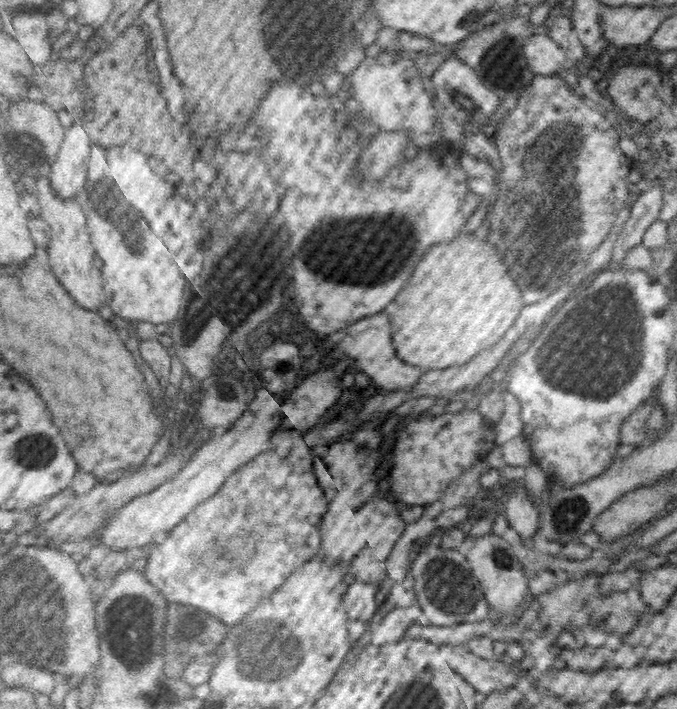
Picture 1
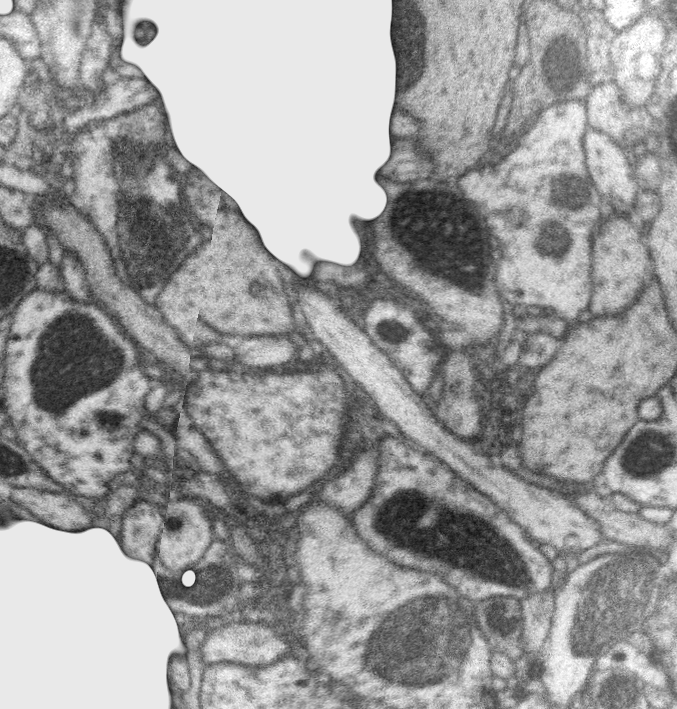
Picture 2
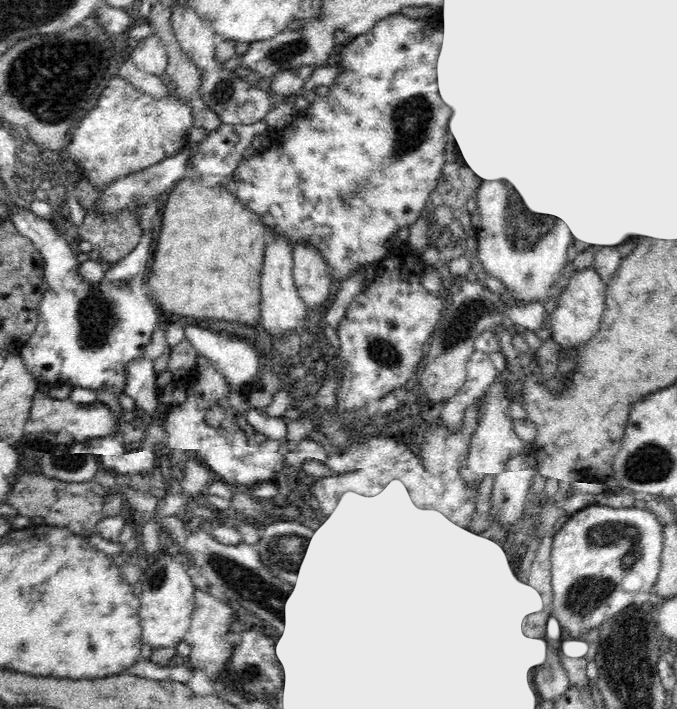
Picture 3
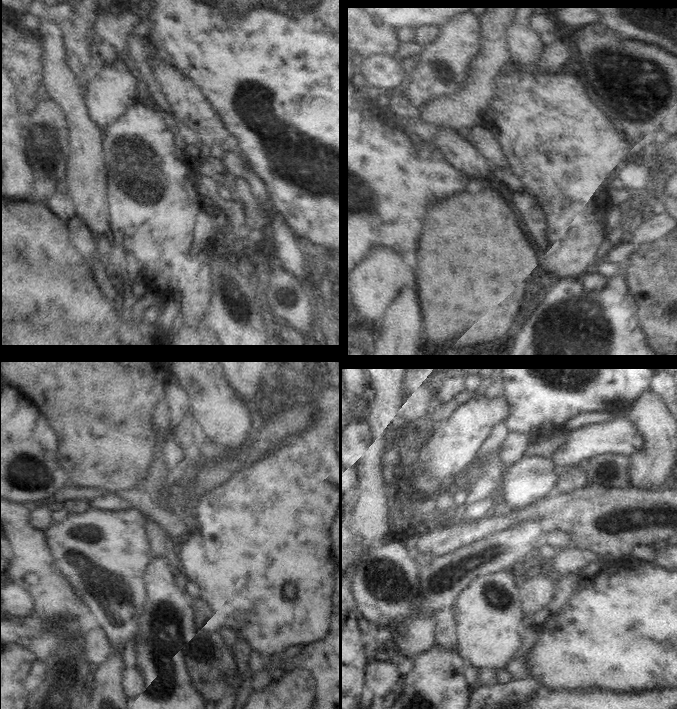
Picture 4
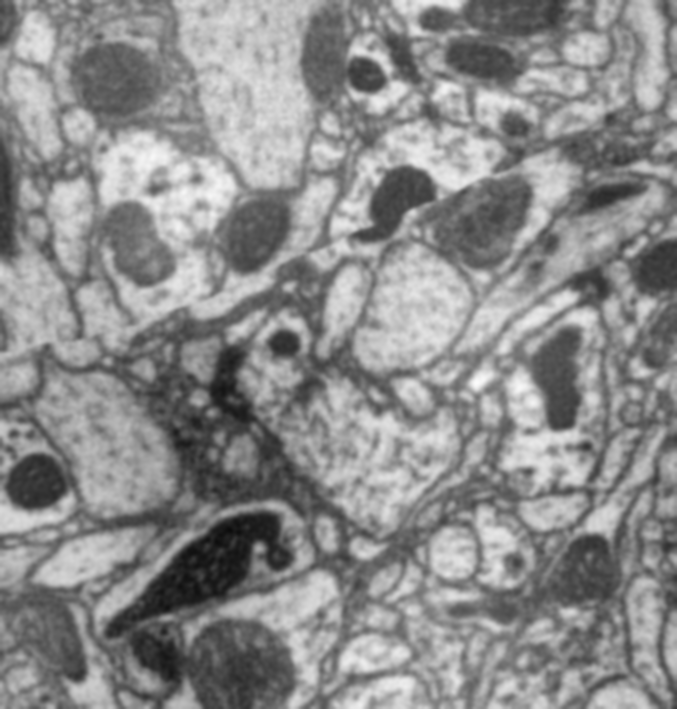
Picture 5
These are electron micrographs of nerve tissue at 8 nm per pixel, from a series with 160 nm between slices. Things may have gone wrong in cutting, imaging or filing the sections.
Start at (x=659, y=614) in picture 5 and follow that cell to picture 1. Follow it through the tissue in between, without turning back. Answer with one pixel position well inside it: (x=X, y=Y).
(x=657, y=587)

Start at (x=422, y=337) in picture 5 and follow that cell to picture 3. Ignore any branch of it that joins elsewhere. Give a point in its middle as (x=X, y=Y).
(x=209, y=259)

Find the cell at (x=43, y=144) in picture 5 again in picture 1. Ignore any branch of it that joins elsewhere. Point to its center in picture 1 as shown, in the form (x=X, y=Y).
(x=6, y=63)

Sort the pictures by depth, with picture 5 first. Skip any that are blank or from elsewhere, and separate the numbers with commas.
5, 2, 1, 4, 3

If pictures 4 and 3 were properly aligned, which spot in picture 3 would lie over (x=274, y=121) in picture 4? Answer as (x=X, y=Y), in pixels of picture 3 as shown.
(x=388, y=149)

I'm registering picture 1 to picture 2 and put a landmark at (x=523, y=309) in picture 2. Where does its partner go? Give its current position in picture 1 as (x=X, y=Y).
(x=161, y=319)

